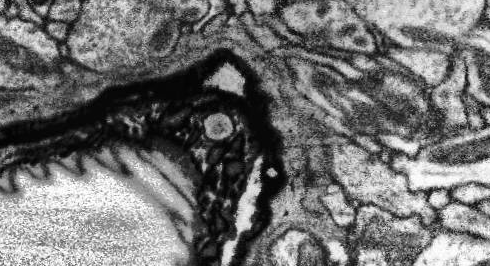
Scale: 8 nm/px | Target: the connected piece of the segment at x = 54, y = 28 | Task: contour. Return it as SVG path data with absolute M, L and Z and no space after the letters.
M46 19L46 25L44 25L46 33L48 33L50 37L54 37L56 41L64 41L64 39L66 39L68 27L70 27L70 25L66 25L66 23L60 23L60 21L50 21L50 19Z

